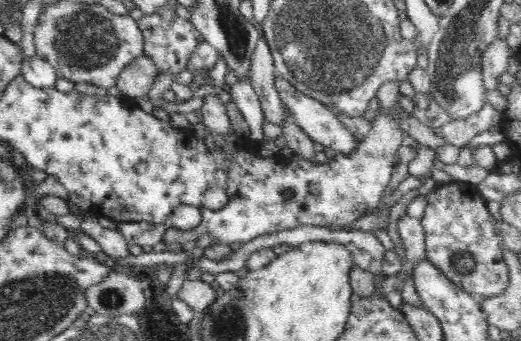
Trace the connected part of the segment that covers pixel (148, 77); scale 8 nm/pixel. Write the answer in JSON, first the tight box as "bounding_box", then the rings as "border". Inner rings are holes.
{"bounding_box":[116,53,156,101],"border":[[[143,53],[123,68],[116,86],[121,91],[121,97],[134,101],[135,98],[149,93],[156,76],[154,63]]]}

